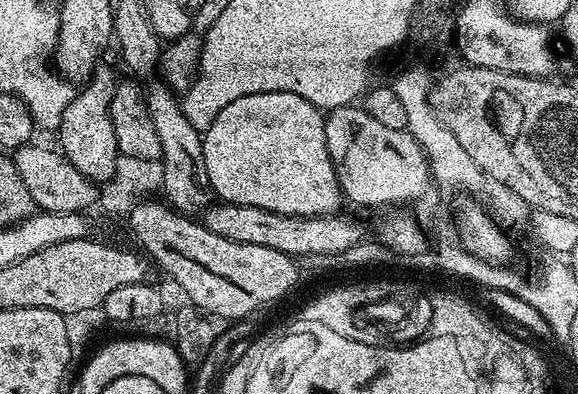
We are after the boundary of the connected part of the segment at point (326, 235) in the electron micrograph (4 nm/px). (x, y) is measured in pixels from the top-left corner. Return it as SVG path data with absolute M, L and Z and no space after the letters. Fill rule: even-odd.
M216 202L203 213L202 223L214 234L230 238L230 242L270 246L270 250L282 250L282 254L301 258L306 255L338 254L363 241L366 234L360 229L359 222L344 215L287 216L274 210L262 210L262 206Z

